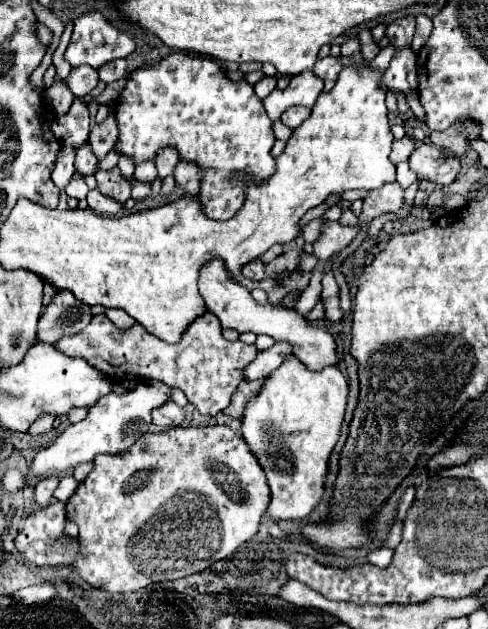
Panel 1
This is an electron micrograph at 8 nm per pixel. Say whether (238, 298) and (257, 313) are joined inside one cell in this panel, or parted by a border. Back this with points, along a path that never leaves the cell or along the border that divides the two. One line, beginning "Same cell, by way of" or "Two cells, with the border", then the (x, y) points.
Same cell, by way of (248, 308)

